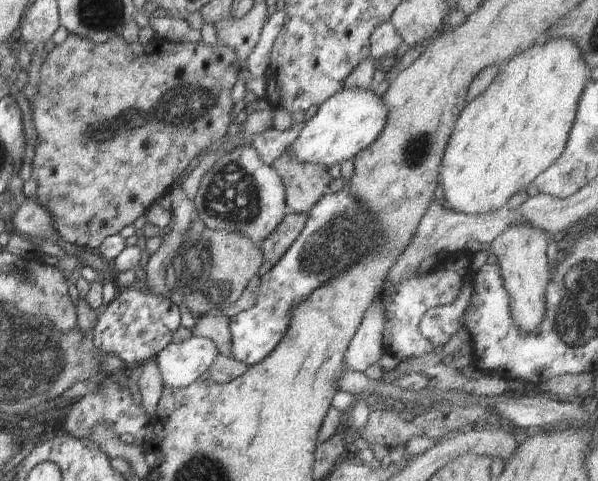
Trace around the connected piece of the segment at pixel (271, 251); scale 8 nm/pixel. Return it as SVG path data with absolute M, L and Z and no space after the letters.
M288 212L284 216L280 225L262 240L260 249L262 250L263 264L257 270L259 276L269 271L275 263L283 256L283 253L295 242L296 236L303 230L308 219L307 213Z

